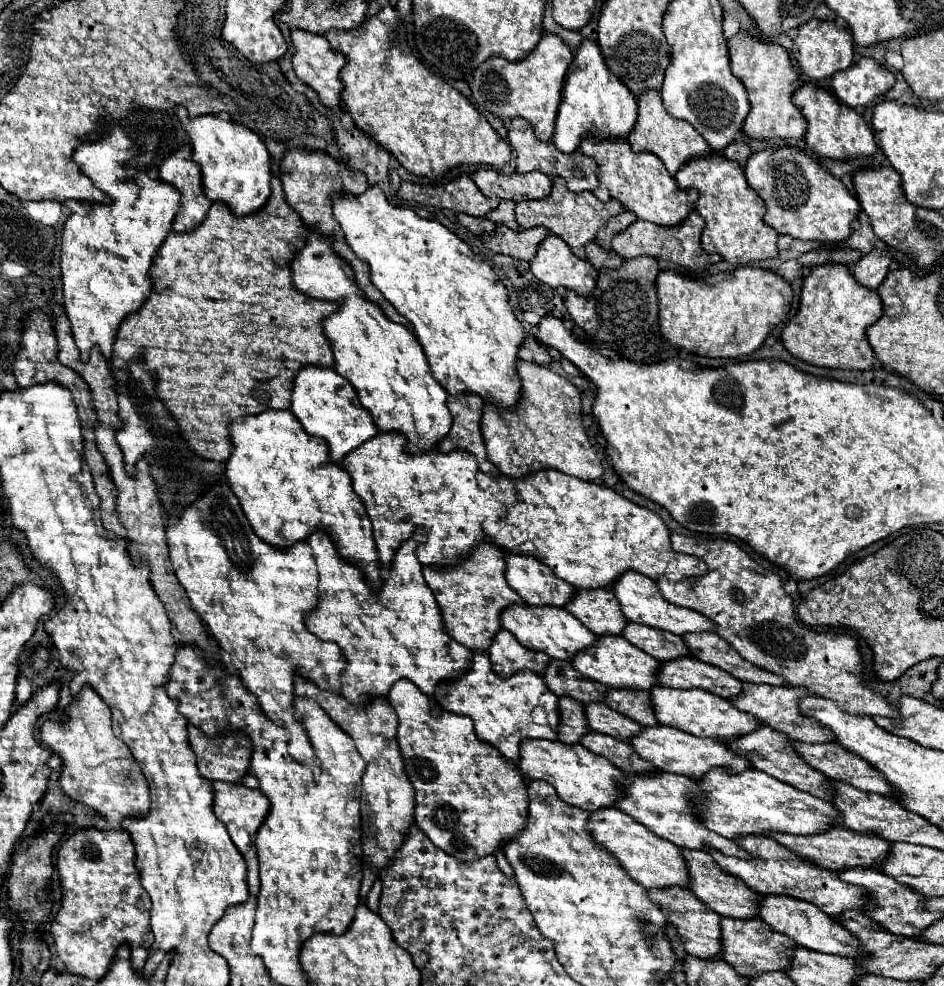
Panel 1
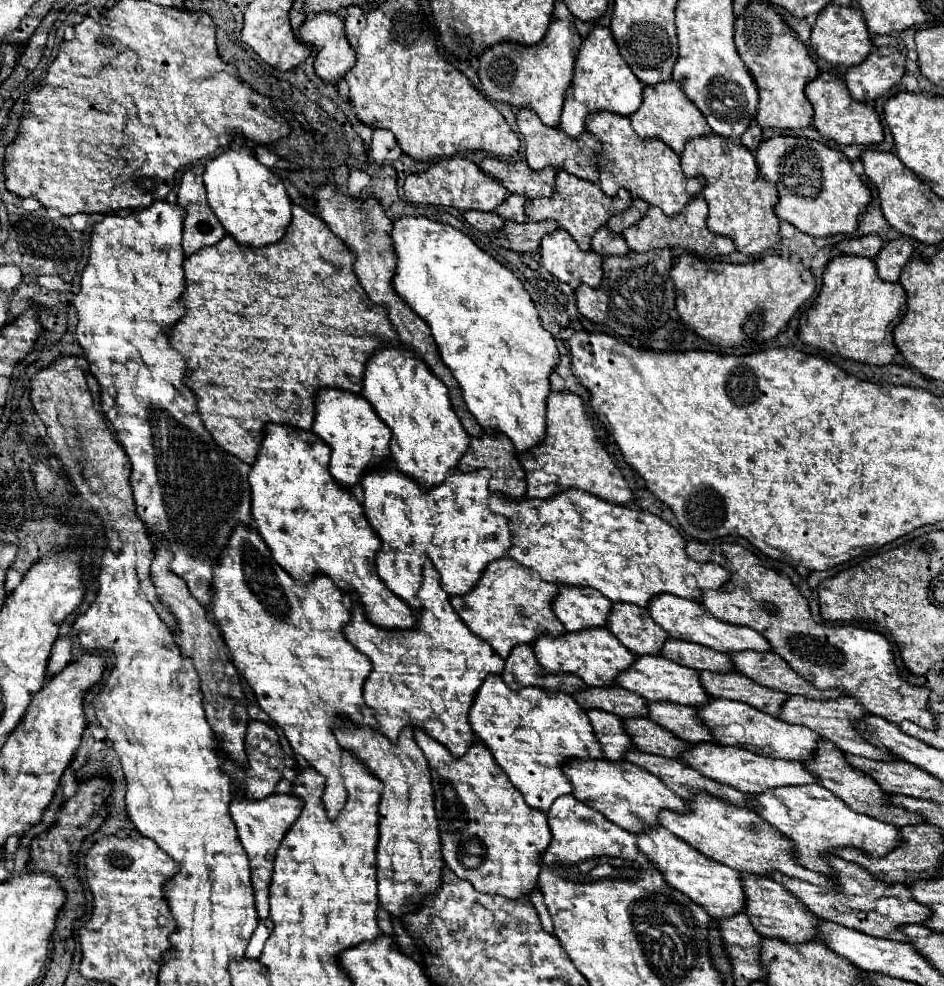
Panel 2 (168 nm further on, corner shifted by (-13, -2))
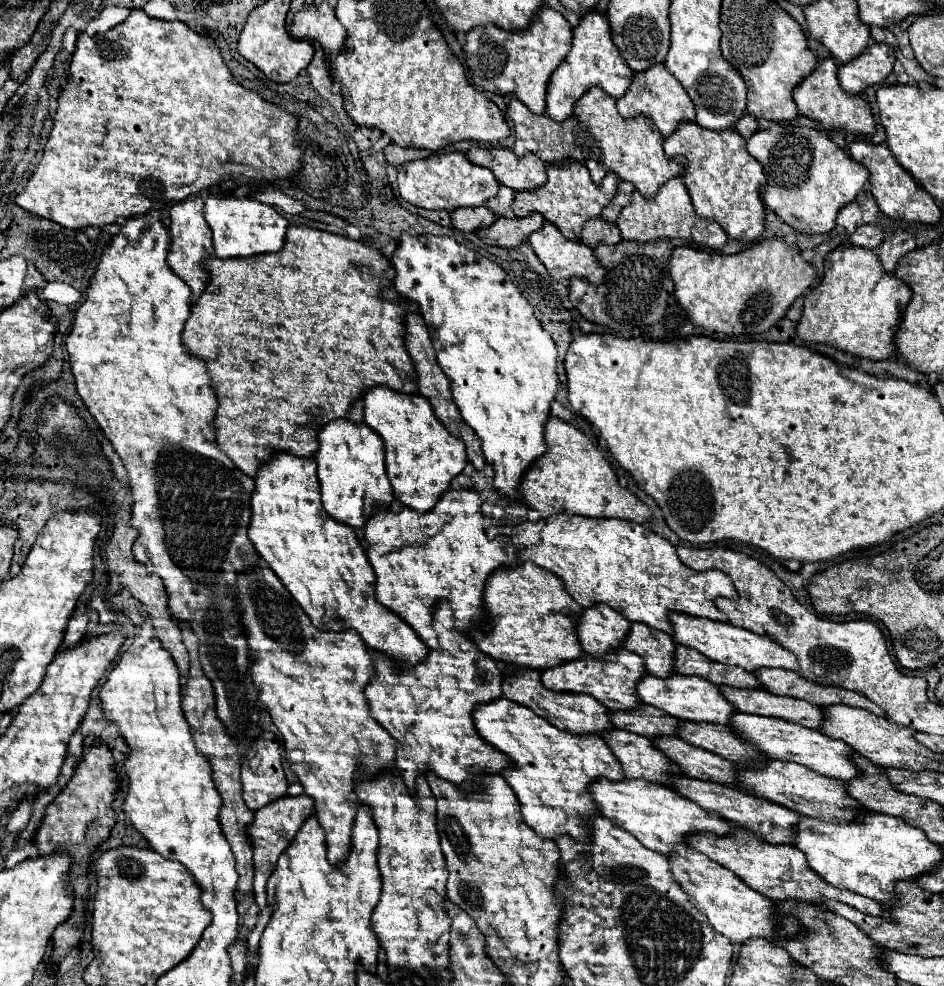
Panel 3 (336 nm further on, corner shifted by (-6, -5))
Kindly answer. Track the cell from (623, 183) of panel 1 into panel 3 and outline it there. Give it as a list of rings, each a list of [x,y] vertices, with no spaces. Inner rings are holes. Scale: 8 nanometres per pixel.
[[[591,88],[585,96],[575,104],[575,118],[579,128],[575,132],[577,146],[583,150],[585,166],[595,184],[601,184],[607,172],[615,172],[619,180],[625,180],[635,186],[645,198],[655,198],[659,188],[677,176],[683,176],[683,168],[669,160],[663,152],[663,136],[659,136],[657,128],[651,128],[647,120],[635,120],[635,124],[627,124],[617,112],[615,100],[607,96],[601,88]]]

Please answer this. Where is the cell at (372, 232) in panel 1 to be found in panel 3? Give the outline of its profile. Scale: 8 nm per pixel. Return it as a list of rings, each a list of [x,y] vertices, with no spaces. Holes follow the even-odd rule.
[[[401,232],[391,264],[395,268],[395,290],[419,306],[431,334],[437,362],[451,380],[453,400],[463,420],[481,438],[485,460],[495,468],[495,488],[509,498],[519,498],[517,486],[525,470],[545,452],[543,424],[549,418],[549,404],[555,398],[559,384],[555,372],[555,342],[541,328],[533,308],[521,296],[507,272],[449,236],[411,236]]]

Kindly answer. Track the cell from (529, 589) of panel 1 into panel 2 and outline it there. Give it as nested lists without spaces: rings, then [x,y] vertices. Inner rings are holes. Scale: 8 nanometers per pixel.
[[[560,585],[560,593],[552,605],[556,617],[564,623],[566,631],[582,631],[590,627],[606,627],[612,611],[612,601],[602,597],[590,587],[566,587]]]

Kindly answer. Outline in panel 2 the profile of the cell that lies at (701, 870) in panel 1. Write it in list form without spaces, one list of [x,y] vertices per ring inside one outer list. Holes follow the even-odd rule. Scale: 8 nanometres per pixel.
[[[742,875],[742,885],[746,893],[746,915],[750,917],[754,929],[768,939],[782,939],[786,943],[810,943],[822,941],[816,923],[820,921],[798,897],[794,897],[786,887],[772,879]]]

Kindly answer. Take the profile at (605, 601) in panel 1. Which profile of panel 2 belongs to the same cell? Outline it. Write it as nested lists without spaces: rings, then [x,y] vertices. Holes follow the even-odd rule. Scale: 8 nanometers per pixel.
[[[614,603],[608,629],[636,655],[660,655],[662,645],[670,637],[650,617],[648,609],[630,603]]]

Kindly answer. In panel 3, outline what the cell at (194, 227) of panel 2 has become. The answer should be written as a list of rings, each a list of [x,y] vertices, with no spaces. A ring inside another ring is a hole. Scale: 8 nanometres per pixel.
[[[191,196],[187,200],[177,202],[171,210],[171,252],[167,256],[167,262],[171,266],[171,270],[187,282],[187,286],[191,288],[191,304],[197,302],[197,298],[203,292],[203,286],[207,282],[207,274],[201,268],[201,262],[209,256],[213,256],[213,242],[211,242],[211,228],[203,218],[203,198],[201,196]]]

